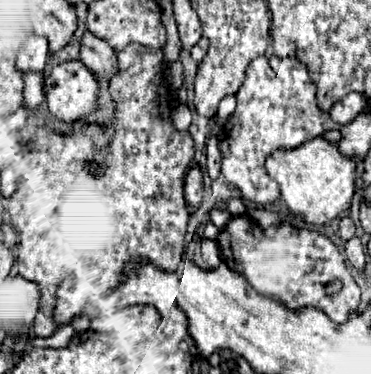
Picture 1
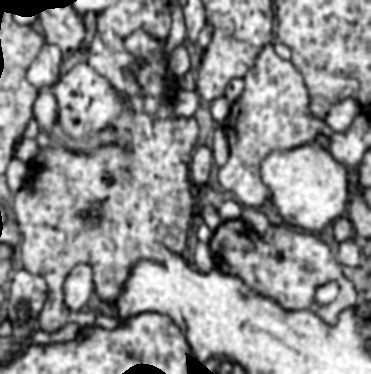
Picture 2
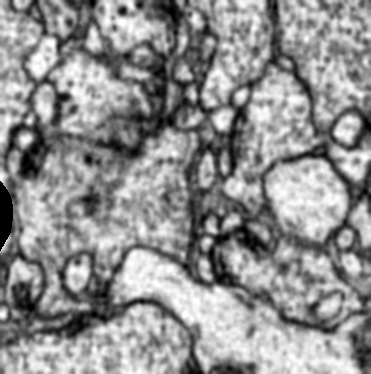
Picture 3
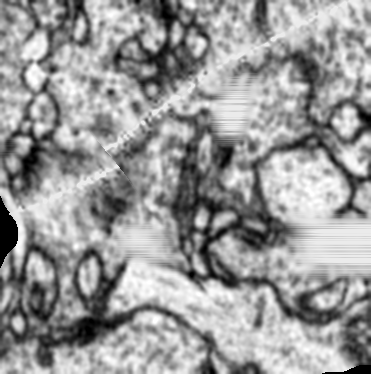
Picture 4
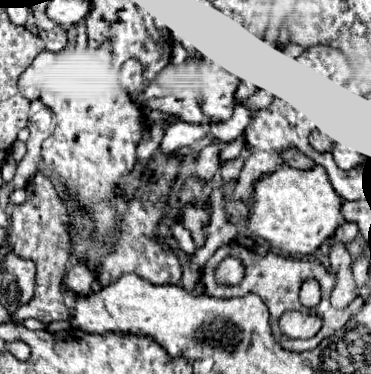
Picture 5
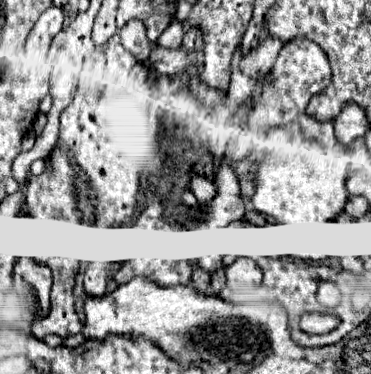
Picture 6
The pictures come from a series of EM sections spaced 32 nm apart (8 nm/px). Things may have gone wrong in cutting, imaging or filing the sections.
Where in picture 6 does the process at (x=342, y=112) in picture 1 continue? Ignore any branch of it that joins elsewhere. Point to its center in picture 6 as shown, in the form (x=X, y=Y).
(x=352, y=121)

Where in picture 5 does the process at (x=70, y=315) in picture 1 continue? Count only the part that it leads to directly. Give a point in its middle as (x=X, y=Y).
(x=79, y=282)

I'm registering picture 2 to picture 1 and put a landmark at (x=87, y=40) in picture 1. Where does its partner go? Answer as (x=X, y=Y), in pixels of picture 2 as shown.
(x=99, y=48)

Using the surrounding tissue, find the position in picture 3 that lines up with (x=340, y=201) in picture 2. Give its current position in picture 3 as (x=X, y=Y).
(x=343, y=212)

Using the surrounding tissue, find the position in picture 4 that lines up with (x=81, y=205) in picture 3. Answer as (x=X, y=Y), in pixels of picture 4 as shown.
(x=88, y=203)

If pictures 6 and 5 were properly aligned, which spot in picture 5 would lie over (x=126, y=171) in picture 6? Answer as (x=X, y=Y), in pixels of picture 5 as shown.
(x=107, y=203)

